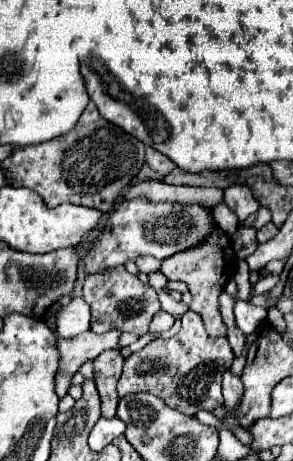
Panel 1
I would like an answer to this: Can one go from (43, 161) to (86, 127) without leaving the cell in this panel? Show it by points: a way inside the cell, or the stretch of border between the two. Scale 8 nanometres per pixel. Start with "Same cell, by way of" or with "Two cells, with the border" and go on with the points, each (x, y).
Same cell, by way of (63, 145)

